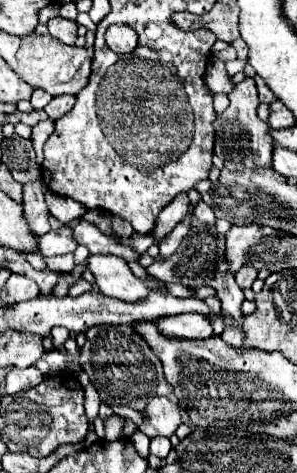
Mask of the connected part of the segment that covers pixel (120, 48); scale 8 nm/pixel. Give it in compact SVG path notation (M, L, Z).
M123 25L109 27L105 33L105 39L107 39L107 45L115 53L131 53L137 45L137 33L131 31L129 27L123 27Z

